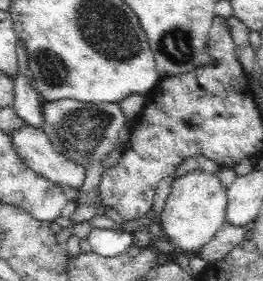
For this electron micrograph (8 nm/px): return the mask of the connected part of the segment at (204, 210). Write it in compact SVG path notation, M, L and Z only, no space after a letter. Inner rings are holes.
M193 170L177 177L172 184L164 209L160 212L160 229L178 250L198 253L227 221L227 188L216 174Z

